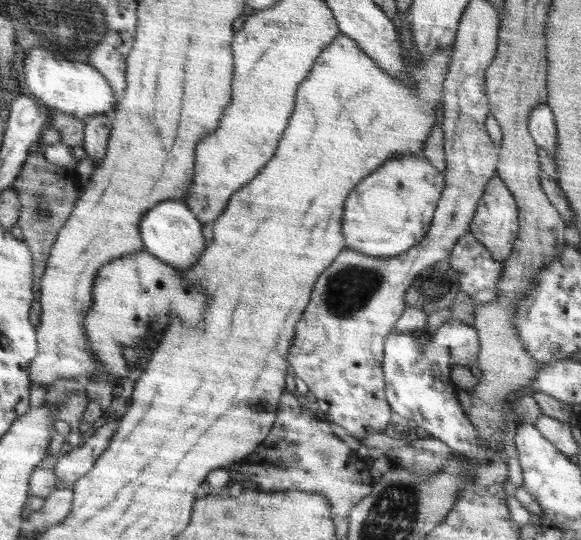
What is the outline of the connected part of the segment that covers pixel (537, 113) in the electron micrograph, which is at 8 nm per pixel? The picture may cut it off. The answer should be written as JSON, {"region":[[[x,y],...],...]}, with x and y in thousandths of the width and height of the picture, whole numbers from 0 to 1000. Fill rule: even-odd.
{"region":[[[945,194],[919,200],[910,220],[910,248],[917,250],[926,272],[936,274],[943,283],[959,276],[959,239],[954,239],[954,217]]]}

